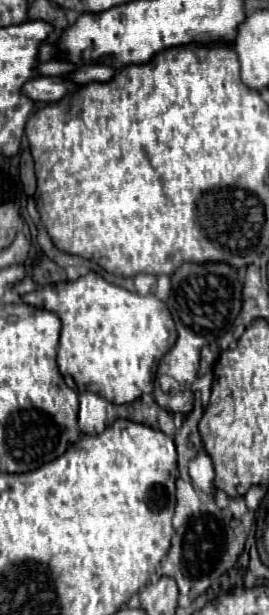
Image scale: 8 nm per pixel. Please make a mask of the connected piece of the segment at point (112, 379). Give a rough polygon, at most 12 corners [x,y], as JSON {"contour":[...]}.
{"contour":[[90,271],[22,299],[60,317],[58,369],[118,405],[176,341],[156,295]]}

